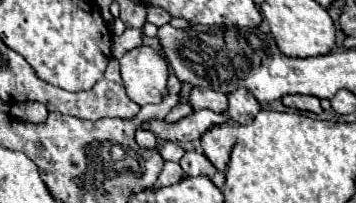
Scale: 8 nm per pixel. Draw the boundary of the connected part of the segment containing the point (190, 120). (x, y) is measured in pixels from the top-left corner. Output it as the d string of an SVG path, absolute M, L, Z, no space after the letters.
M204 109L204 111L194 111L192 115L184 117L178 123L172 123L172 125L168 125L166 121L148 121L142 125L142 129L152 131L162 141L176 143L176 141L196 141L214 125L224 125L224 123L228 123L226 115Z

